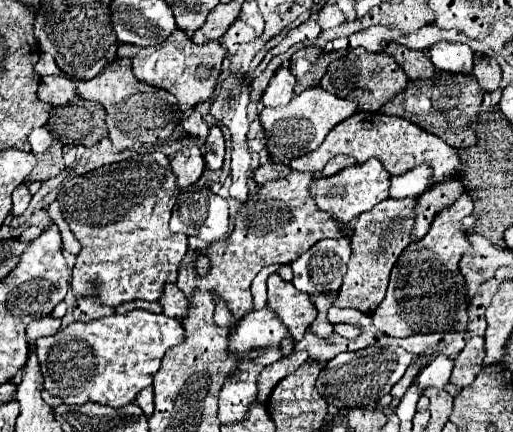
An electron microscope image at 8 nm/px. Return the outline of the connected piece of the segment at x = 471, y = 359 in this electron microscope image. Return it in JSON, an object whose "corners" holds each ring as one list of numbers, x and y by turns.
{"corners":[[475,336,467,342,467,346,461,350,461,354,455,358,455,368,451,374,451,384,465,388,469,386,475,376,483,370,483,358,485,358,485,348,483,348,483,338]]}

